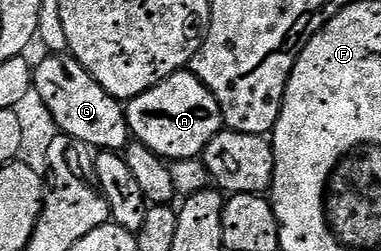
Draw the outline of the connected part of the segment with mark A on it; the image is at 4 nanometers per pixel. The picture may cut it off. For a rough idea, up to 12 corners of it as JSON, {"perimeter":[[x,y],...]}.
{"perimeter":[[190,70],[126,101],[132,137],[167,162],[225,128]]}

